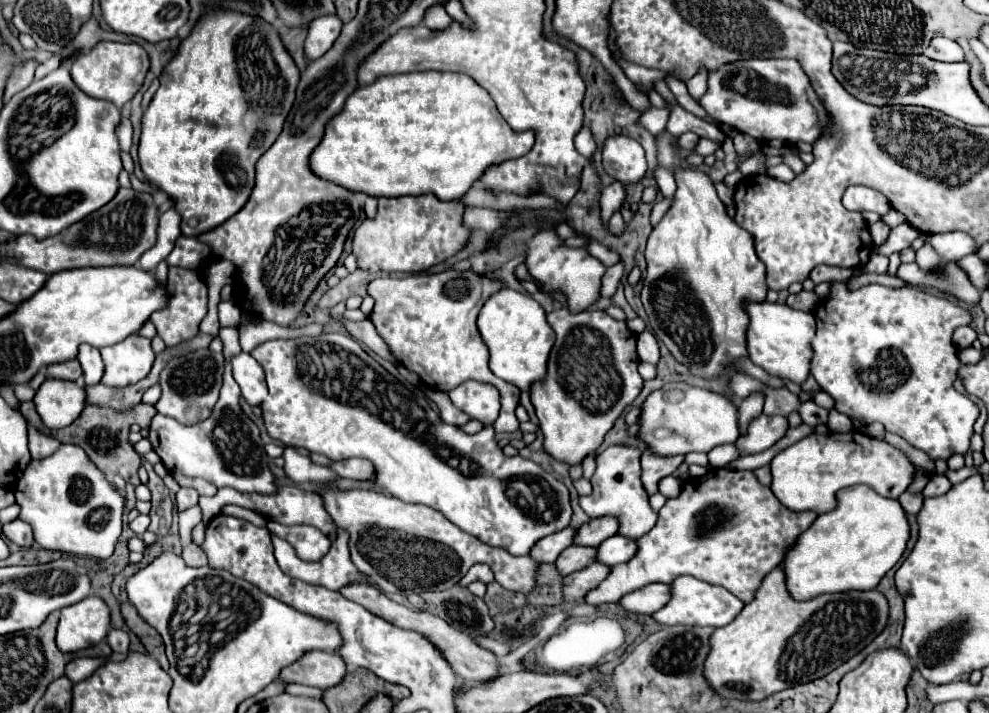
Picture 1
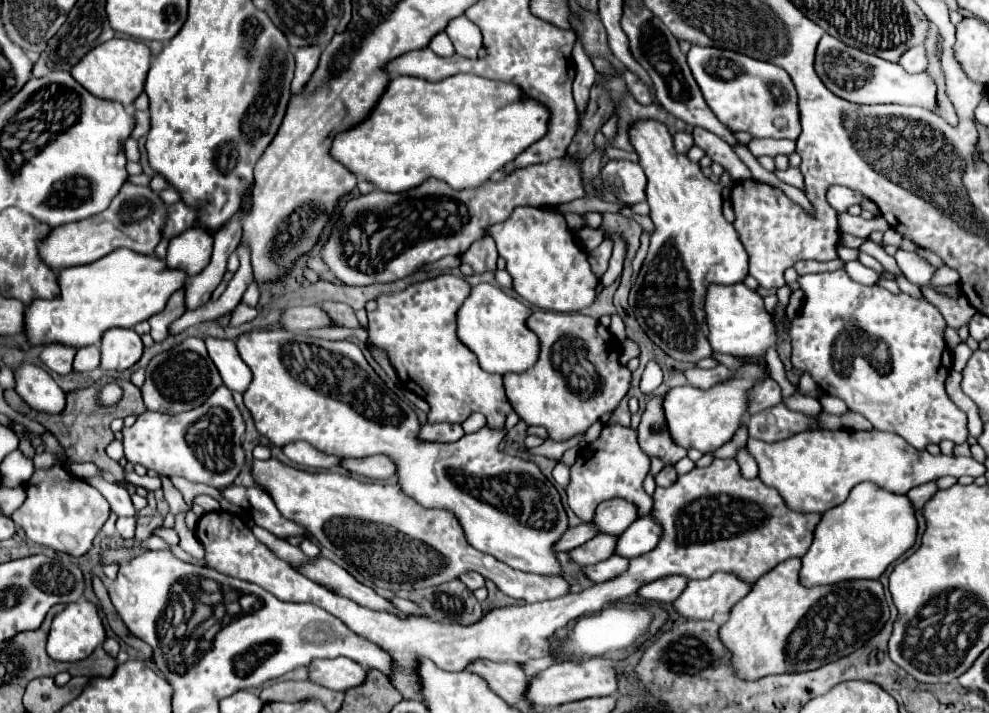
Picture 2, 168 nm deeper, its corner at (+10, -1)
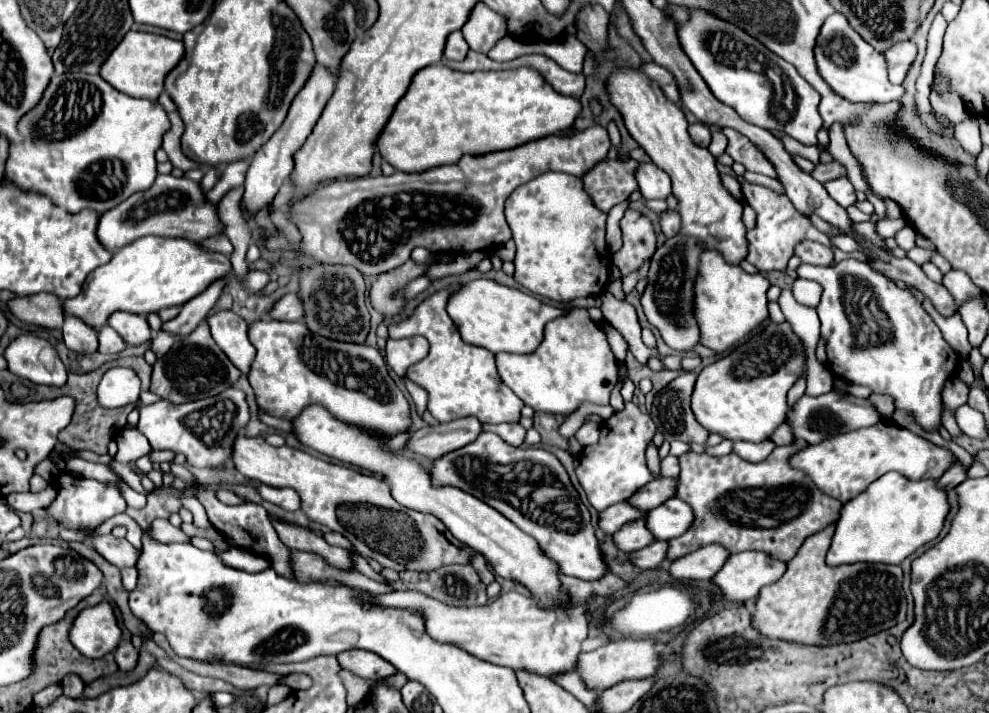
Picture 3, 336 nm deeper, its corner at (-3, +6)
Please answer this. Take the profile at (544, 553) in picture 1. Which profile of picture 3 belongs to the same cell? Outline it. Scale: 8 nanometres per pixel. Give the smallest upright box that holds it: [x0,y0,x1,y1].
[598,501,644,535]

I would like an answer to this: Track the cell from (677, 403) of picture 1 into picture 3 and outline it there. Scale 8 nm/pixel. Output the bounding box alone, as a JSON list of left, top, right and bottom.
[690,321,804,441]

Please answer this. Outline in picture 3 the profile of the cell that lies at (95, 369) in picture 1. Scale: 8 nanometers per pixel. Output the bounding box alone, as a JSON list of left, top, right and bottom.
[98,325,126,355]

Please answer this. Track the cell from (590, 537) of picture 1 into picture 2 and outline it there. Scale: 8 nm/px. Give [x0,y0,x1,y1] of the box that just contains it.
[595,498,639,534]

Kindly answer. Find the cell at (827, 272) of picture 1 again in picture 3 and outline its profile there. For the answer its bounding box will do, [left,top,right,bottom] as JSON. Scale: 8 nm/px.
[796,243,834,267]

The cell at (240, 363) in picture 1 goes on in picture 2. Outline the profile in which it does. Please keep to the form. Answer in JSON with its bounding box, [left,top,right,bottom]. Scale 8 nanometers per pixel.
[205,336,251,392]

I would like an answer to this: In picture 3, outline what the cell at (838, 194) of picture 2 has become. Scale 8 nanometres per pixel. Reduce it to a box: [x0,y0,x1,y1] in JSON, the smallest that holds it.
[824,177,856,209]

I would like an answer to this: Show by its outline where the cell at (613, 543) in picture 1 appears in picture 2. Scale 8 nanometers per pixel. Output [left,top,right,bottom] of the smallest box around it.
[617,516,663,558]

